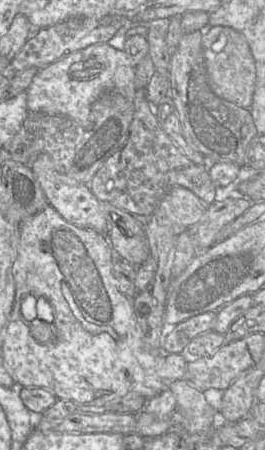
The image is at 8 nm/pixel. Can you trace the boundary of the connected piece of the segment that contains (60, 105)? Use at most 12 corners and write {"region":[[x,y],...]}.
{"region":[[97,43],[40,69],[29,113],[91,130],[107,91],[134,101],[123,50]]}

